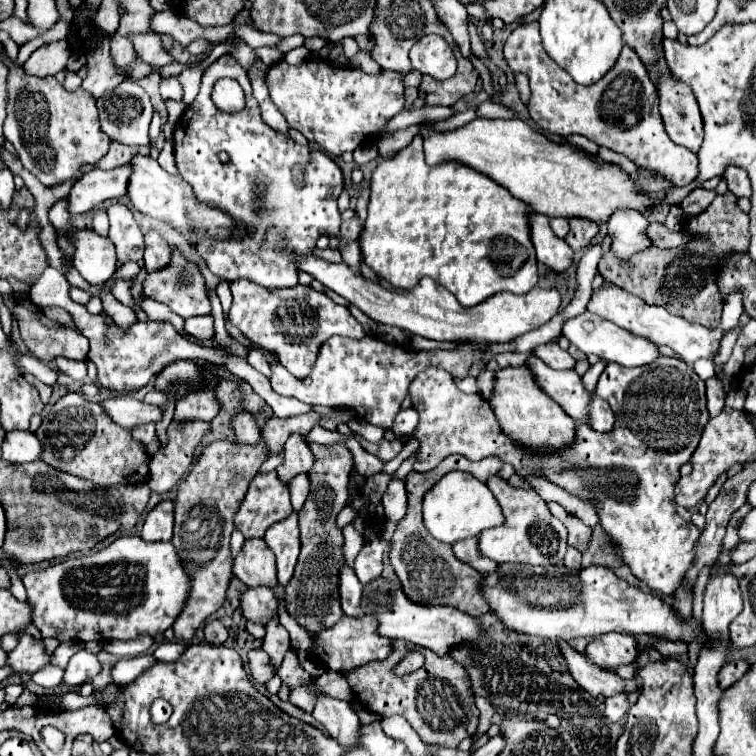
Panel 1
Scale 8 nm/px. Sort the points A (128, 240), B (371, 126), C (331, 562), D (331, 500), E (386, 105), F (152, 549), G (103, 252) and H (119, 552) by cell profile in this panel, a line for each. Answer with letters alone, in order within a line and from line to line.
A
B E
C D
F H
G

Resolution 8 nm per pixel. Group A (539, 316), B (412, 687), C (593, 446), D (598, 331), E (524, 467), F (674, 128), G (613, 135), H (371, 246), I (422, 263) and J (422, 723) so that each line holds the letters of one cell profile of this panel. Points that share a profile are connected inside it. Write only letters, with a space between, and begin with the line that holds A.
A
B J
C E
D
F
G
H I

